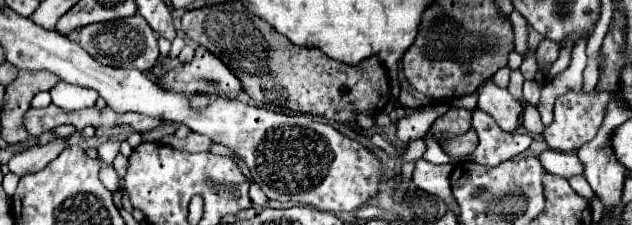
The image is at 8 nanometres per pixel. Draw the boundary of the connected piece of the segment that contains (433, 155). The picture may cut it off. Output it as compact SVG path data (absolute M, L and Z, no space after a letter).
M431 138L424 140L427 149L423 155L424 160L430 160L430 164L454 164L454 160L450 158L442 149L442 147Z

